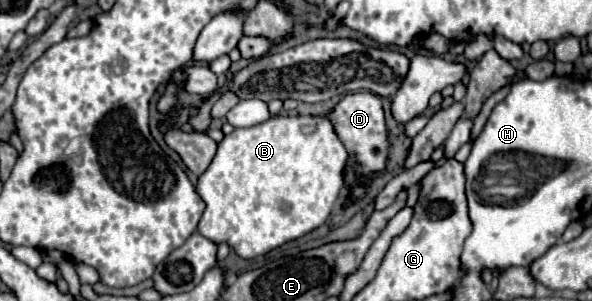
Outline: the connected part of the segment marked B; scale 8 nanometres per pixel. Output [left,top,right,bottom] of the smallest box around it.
[196,116,348,260]

